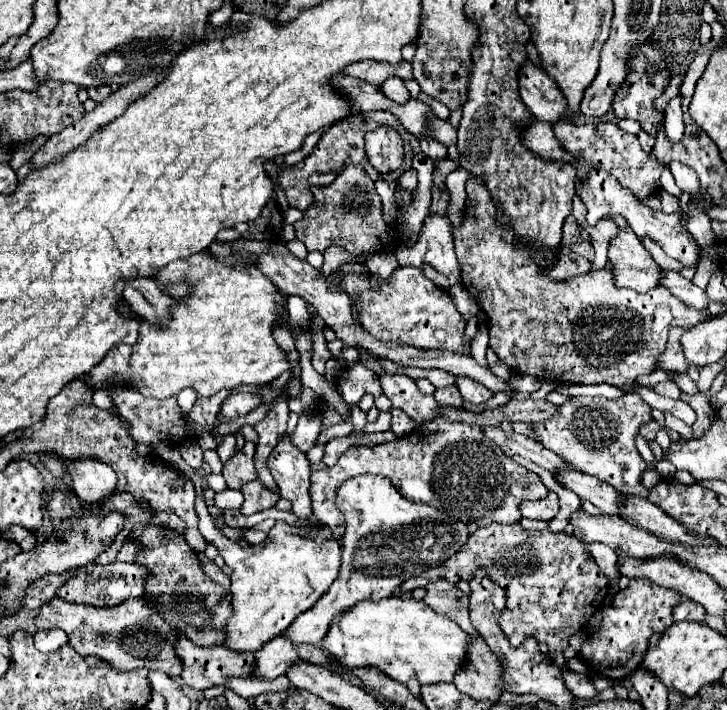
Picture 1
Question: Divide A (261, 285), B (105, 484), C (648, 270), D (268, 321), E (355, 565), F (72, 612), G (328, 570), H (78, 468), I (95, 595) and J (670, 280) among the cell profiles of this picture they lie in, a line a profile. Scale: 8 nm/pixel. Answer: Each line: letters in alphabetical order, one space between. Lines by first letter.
A D
B H
C
E
F
G
I
J

